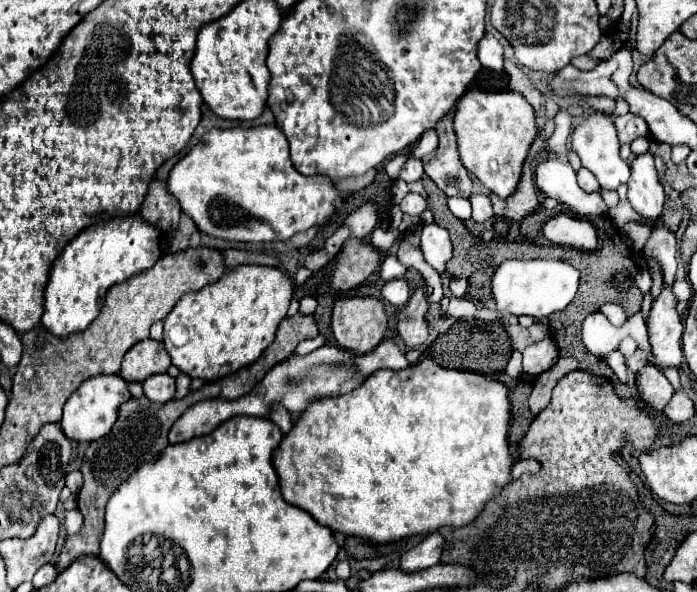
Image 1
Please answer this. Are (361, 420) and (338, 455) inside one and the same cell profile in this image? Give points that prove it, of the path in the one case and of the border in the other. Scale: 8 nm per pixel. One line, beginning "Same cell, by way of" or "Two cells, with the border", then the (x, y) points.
Same cell, by way of (359, 420)

